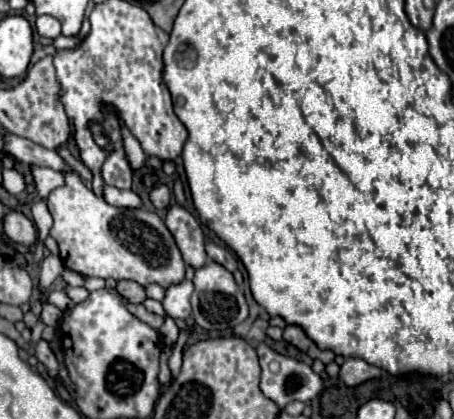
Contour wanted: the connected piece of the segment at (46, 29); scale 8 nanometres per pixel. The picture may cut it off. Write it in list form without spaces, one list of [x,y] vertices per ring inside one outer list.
[[[38,16],[34,28],[38,36],[44,36],[44,38],[56,38],[60,34],[60,22],[52,16]]]

